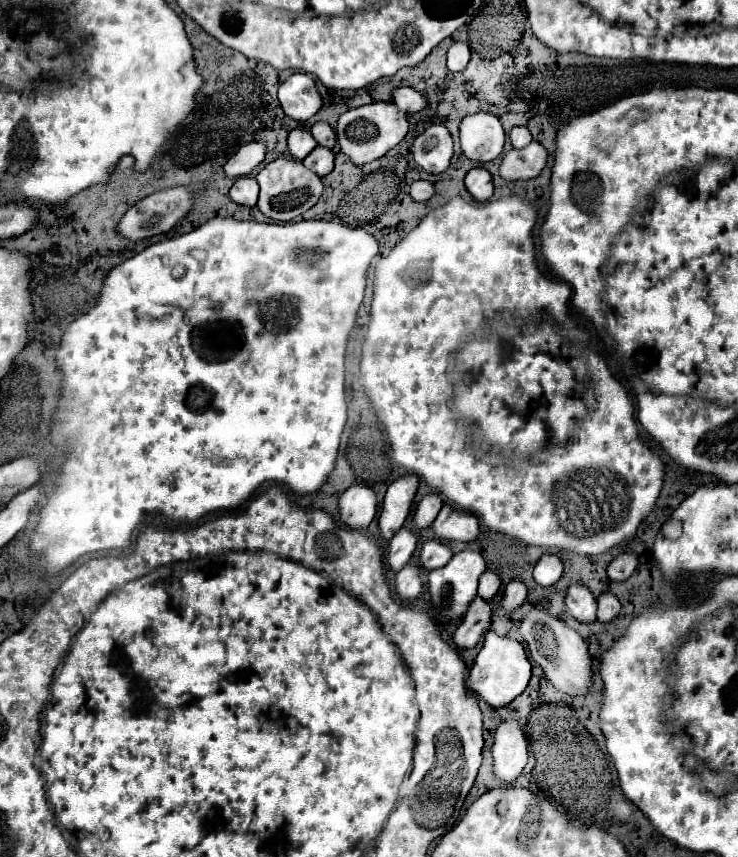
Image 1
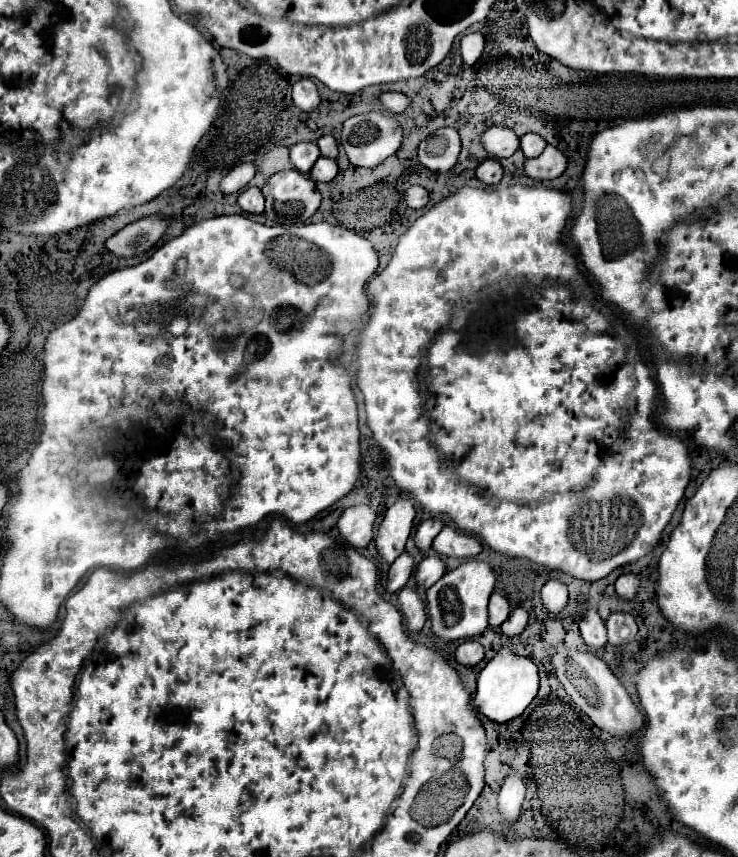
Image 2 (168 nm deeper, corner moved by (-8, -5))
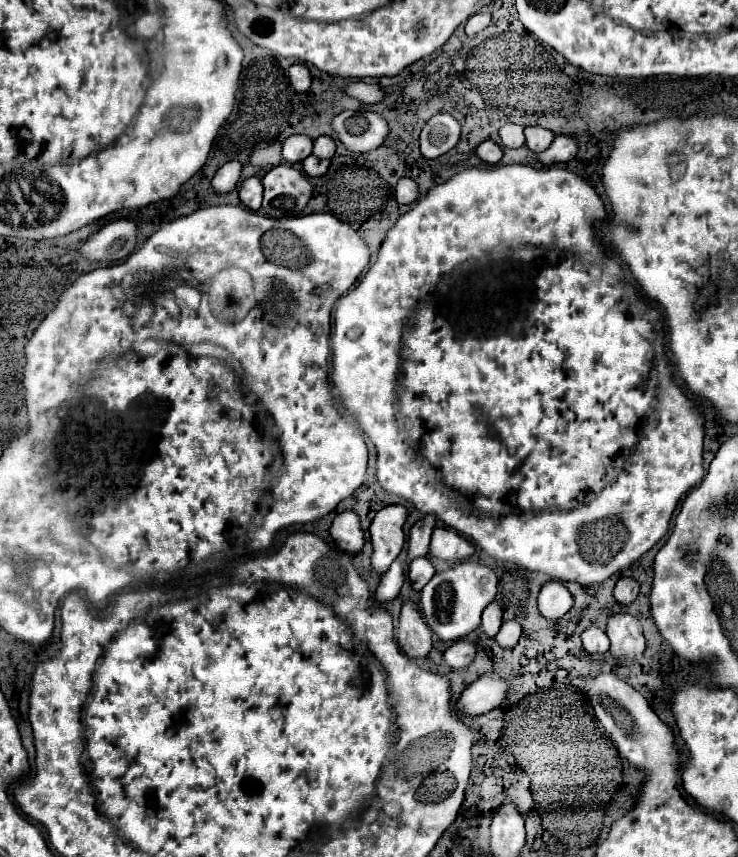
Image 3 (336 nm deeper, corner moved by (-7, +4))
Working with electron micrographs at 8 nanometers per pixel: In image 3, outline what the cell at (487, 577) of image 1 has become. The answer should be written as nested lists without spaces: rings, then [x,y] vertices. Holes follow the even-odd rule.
[[[490,603],[490,607],[484,609],[482,613],[482,623],[480,623],[480,629],[488,635],[488,637],[494,637],[498,633],[502,625],[502,609],[498,607],[498,603]]]

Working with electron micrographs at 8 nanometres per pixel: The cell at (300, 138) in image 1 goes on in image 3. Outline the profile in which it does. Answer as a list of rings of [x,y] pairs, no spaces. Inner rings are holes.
[[[292,135],[282,145],[282,157],[288,163],[300,163],[312,153],[312,139],[306,135]]]

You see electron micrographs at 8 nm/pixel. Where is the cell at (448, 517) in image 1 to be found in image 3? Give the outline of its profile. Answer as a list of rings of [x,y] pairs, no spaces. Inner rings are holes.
[[[436,527],[432,533],[430,555],[442,561],[462,561],[474,553],[474,545],[452,529]]]

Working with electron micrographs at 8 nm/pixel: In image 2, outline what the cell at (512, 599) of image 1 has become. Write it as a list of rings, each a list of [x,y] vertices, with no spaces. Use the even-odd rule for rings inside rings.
[[[519,606],[519,608],[511,610],[509,618],[501,624],[501,630],[503,630],[503,634],[505,634],[505,636],[513,638],[513,636],[517,636],[517,634],[521,634],[521,632],[525,630],[527,620],[529,620],[529,612],[527,612],[525,608],[521,608],[521,606]]]

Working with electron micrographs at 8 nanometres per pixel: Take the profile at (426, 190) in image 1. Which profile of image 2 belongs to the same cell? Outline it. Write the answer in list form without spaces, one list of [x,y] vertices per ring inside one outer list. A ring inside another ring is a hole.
[[[411,186],[411,188],[405,192],[405,200],[407,200],[409,208],[419,210],[419,208],[425,208],[425,206],[427,206],[427,202],[429,202],[429,192],[427,192],[425,188],[421,188],[421,186]]]

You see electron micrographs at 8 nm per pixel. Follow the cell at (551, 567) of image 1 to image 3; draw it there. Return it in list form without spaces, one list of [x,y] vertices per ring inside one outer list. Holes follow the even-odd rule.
[[[548,581],[538,595],[538,611],[544,619],[560,619],[572,607],[574,599],[562,581]]]

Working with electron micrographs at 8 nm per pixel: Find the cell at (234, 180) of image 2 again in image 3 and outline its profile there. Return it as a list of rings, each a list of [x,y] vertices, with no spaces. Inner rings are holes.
[[[228,161],[226,165],[222,165],[212,177],[212,189],[216,193],[230,193],[240,179],[240,169],[242,165],[238,161]]]

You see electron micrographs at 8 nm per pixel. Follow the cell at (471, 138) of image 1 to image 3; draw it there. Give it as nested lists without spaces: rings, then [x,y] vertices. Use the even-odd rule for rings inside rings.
[[[506,125],[500,129],[500,139],[506,147],[522,147],[524,145],[524,129],[518,125]]]

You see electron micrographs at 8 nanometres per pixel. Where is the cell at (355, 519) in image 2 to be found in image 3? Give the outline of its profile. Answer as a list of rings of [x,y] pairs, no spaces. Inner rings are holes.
[[[344,511],[336,515],[330,527],[330,537],[344,553],[358,553],[364,545],[364,533],[360,527],[360,517],[354,511]]]

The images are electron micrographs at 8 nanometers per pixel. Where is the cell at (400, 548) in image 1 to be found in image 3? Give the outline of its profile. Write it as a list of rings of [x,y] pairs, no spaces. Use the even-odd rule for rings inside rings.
[[[396,559],[380,579],[380,585],[376,589],[376,603],[388,603],[388,601],[396,599],[402,583],[404,583],[404,571],[402,571],[400,561]]]

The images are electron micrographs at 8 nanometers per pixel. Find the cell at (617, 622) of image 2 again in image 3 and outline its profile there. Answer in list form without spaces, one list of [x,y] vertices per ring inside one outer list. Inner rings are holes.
[[[616,613],[608,619],[606,635],[610,639],[610,653],[614,657],[636,659],[644,653],[646,639],[640,621],[630,613]]]

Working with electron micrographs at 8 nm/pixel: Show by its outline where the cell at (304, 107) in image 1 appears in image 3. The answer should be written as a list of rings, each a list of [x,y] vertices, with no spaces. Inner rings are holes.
[[[294,63],[294,65],[288,69],[288,75],[290,75],[292,87],[294,87],[298,93],[308,91],[308,87],[310,87],[310,83],[312,83],[312,77],[310,77],[310,71],[308,71],[306,65]]]

